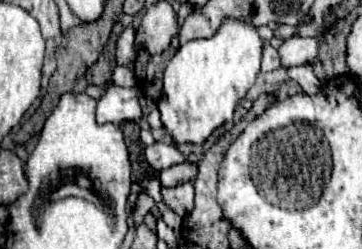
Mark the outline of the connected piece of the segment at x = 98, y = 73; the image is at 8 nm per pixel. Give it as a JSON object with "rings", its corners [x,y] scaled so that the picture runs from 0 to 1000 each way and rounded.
{"rings":[[[318,92],[312,133],[307,133],[307,149],[301,149],[279,229],[273,229],[273,245],[246,277],[246,293],[251,293],[251,325],[246,333],[268,341],[268,349],[290,349],[296,333],[307,333],[307,293],[312,293],[312,277],[323,261],[318,253],[318,173],[323,173],[334,124],[340,124],[334,92]]]}

